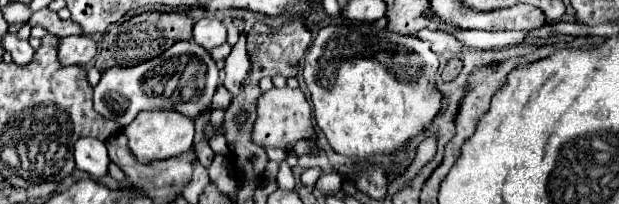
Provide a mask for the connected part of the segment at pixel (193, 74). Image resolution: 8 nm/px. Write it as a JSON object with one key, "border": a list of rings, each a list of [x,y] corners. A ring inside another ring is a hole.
{"border":[[[192,40],[176,42],[162,60],[148,60],[132,68],[110,68],[94,88],[94,110],[104,118],[128,126],[140,110],[176,110],[198,120],[212,108],[212,96],[220,84],[218,66],[210,52]]]}

